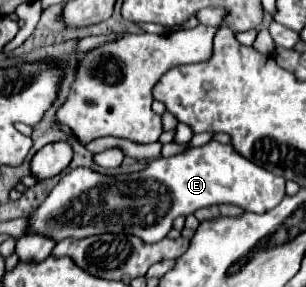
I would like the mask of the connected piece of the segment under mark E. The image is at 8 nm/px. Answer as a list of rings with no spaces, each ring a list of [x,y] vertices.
[[[208,142],[172,158],[152,160],[146,170],[118,178],[76,168],[62,176],[44,204],[32,214],[28,232],[42,232],[56,242],[68,236],[86,238],[106,232],[124,232],[144,242],[158,242],[172,230],[174,218],[188,216],[204,206],[236,204],[242,210],[264,214],[284,198],[284,182],[282,176],[266,172],[234,152],[230,144]]]

